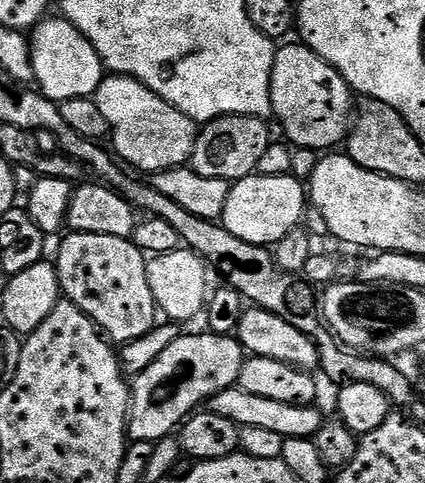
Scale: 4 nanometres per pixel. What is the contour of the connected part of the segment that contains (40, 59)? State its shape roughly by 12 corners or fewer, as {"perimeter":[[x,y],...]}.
{"perimeter":[[63,16],[31,31],[35,85],[54,103],[106,77],[94,44]]}

